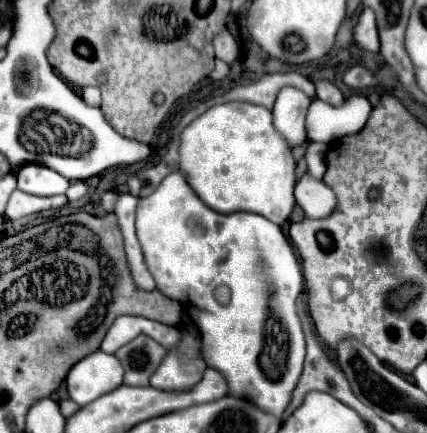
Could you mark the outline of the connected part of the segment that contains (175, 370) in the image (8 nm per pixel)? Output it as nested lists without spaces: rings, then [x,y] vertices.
[[[194,325],[183,329],[182,343],[170,351],[160,367],[150,377],[154,389],[164,391],[186,391],[192,389],[206,369],[202,355],[202,342]]]

